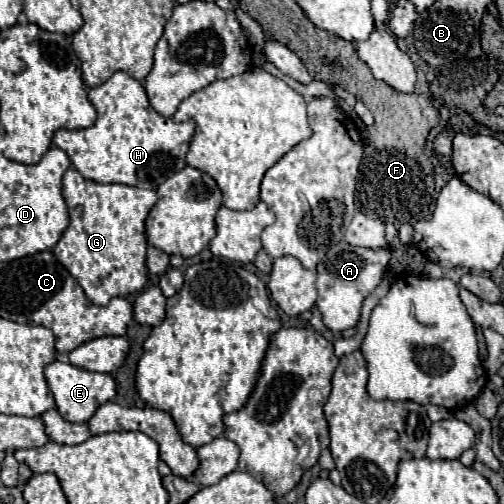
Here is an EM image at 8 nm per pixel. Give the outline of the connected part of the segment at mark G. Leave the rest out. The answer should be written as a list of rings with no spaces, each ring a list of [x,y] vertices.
[[[75,168],[63,176],[63,196],[69,208],[71,224],[55,244],[55,258],[77,278],[87,298],[105,306],[115,296],[133,296],[147,282],[147,238],[145,220],[157,204],[155,190],[99,184],[83,178]]]

